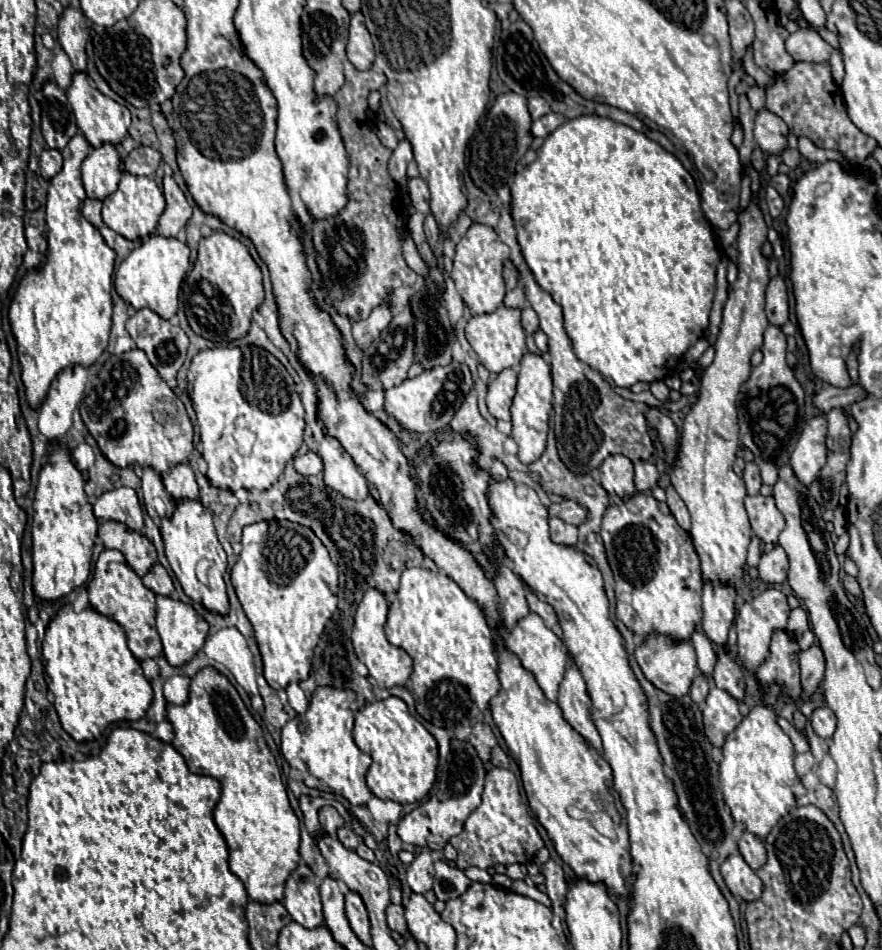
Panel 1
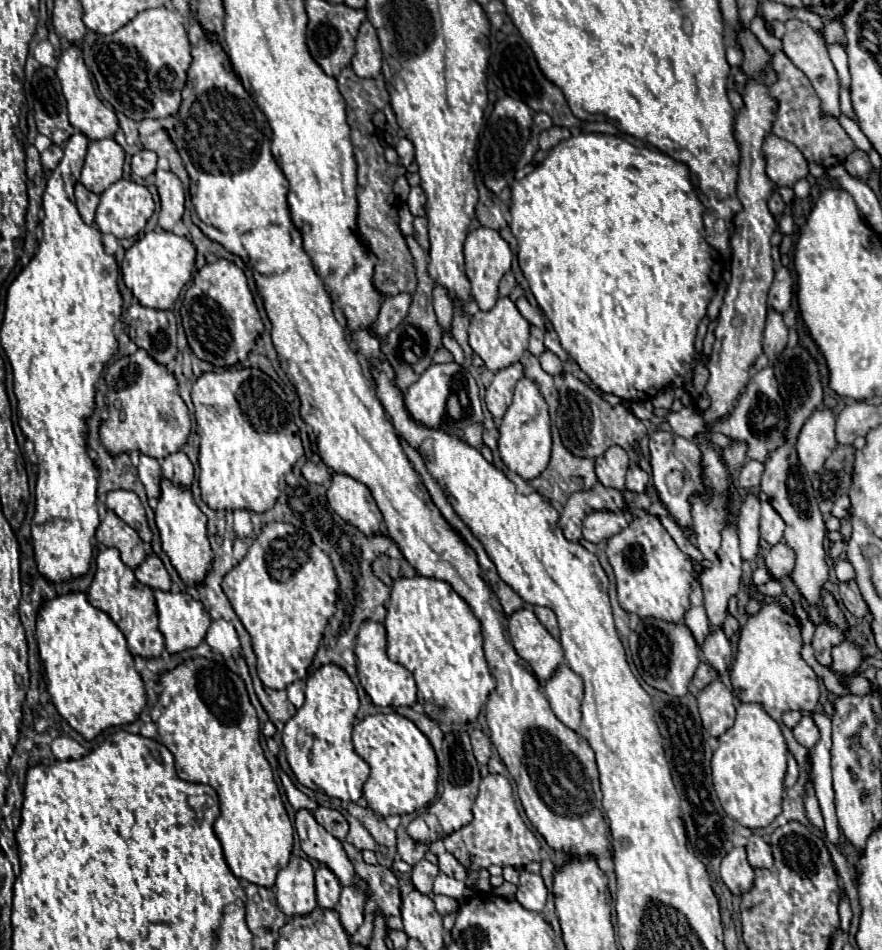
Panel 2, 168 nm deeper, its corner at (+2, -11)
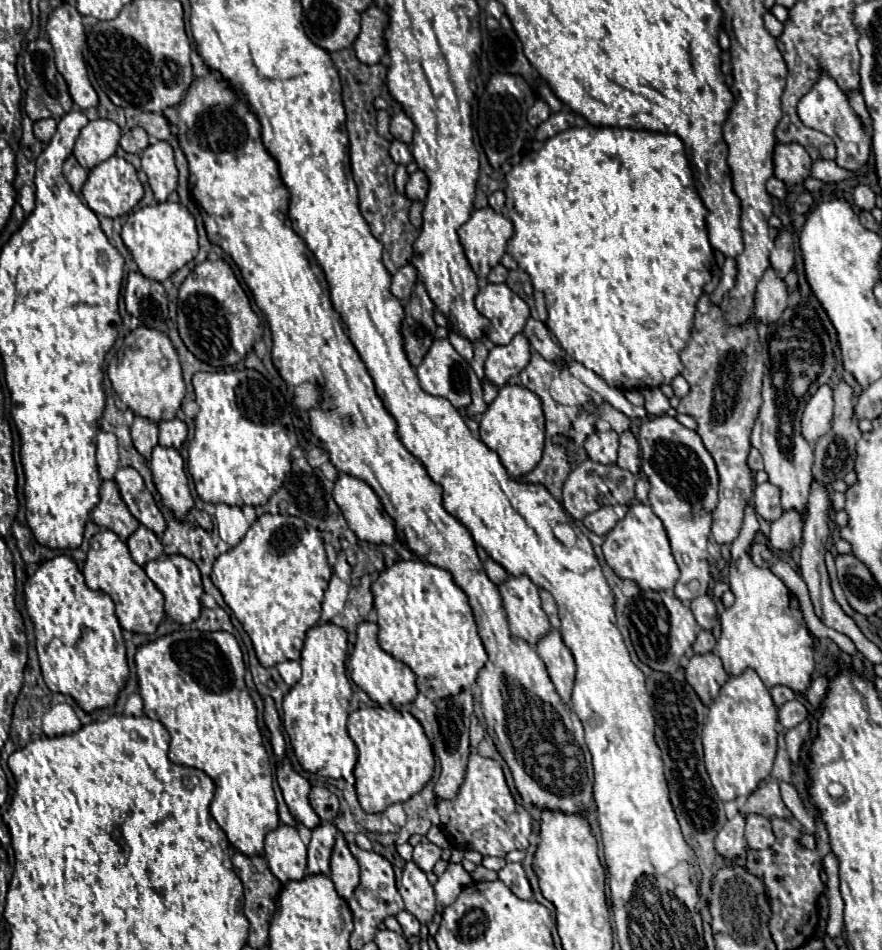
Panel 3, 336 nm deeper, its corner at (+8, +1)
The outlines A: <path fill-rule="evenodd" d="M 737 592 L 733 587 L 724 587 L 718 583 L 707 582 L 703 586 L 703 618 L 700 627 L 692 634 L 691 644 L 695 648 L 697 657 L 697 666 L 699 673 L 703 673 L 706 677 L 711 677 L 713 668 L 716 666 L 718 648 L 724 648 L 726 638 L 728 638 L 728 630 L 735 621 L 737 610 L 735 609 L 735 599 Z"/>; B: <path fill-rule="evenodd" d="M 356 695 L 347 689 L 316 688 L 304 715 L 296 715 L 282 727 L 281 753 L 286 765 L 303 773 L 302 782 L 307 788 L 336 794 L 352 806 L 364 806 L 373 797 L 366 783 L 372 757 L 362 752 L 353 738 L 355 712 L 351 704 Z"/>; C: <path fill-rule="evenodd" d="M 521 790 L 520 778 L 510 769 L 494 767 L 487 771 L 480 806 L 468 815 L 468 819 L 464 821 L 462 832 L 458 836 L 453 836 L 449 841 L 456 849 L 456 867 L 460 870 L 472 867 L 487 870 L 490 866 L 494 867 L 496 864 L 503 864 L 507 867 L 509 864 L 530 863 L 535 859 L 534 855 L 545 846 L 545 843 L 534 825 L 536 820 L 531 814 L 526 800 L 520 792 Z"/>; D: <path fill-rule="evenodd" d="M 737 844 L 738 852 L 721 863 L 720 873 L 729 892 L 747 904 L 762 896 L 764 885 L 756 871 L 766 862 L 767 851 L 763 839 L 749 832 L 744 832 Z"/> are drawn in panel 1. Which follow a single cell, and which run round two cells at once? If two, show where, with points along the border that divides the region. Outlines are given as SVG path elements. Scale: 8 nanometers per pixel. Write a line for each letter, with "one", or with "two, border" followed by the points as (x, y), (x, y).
A: two, border (700, 626), (703, 634), (717, 648)
B: one
C: one
D: two, border (737, 852), (745, 861), (755, 871)

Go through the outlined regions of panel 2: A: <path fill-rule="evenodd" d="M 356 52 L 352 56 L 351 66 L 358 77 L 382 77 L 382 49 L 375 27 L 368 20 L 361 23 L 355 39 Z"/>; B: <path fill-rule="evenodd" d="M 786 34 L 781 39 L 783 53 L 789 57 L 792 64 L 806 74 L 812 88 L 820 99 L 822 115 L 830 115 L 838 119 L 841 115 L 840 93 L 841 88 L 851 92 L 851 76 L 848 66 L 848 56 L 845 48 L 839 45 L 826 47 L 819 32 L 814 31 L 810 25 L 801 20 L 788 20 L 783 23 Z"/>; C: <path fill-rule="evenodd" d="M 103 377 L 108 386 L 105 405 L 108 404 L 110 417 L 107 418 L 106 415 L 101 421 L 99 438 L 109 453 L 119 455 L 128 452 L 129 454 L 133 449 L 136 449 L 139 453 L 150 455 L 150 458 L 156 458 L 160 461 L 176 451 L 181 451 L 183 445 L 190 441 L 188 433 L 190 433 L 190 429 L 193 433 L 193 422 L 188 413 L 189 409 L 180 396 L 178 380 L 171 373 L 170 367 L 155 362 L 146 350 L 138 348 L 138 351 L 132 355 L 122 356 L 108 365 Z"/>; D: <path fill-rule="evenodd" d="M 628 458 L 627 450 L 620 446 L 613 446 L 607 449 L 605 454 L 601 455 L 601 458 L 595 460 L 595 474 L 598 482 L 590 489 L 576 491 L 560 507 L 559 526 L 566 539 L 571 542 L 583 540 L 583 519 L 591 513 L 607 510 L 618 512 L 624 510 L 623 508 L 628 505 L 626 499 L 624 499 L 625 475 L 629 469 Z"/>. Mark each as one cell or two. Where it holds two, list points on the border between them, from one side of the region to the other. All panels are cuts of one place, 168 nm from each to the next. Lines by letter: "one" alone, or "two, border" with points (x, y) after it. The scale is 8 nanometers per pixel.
A: one
B: two, border (827, 47), (829, 59), (835, 69), (841, 87)
C: one
D: two, border (598, 482), (611, 487), (623, 490)

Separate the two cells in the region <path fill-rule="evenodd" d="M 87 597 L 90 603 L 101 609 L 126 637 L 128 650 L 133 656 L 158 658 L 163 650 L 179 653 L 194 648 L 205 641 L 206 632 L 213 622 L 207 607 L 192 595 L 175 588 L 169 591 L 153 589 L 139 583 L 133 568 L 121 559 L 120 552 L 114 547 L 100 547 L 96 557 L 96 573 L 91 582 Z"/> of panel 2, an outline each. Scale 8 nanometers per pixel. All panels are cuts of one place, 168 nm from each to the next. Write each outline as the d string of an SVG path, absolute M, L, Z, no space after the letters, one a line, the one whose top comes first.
M100 547L96 557L96 573L91 582L87 597L90 603L101 609L126 637L128 650L133 656L158 658L165 650L165 639L159 628L156 600L151 587L139 583L134 576L133 568L128 567L121 559L120 552L114 547Z
M175 588L169 591L153 589L159 618L159 628L165 639L165 650L168 653L179 653L194 648L205 641L206 632L213 622L207 607L192 595L183 593Z

